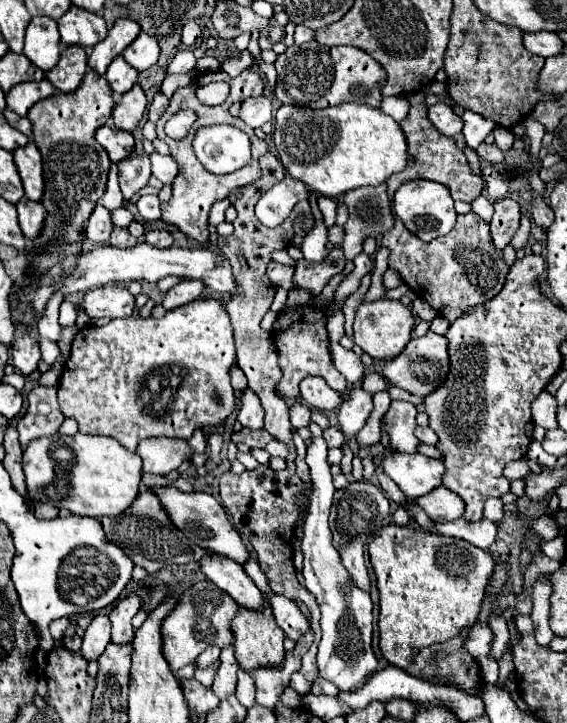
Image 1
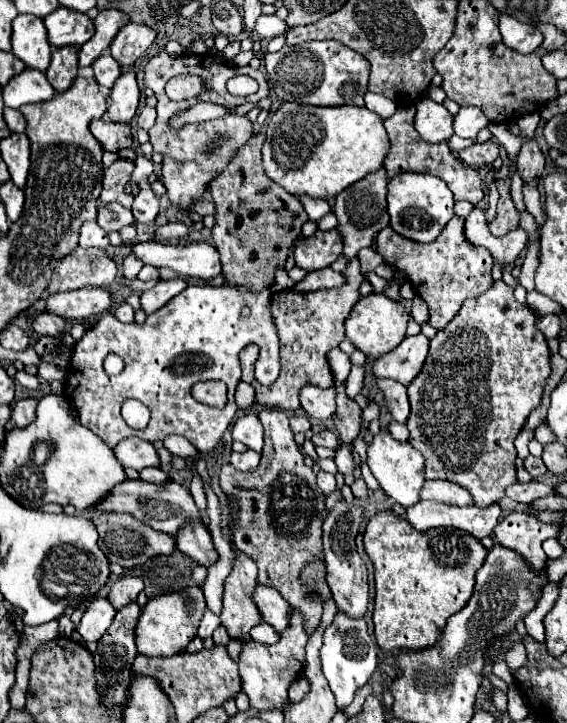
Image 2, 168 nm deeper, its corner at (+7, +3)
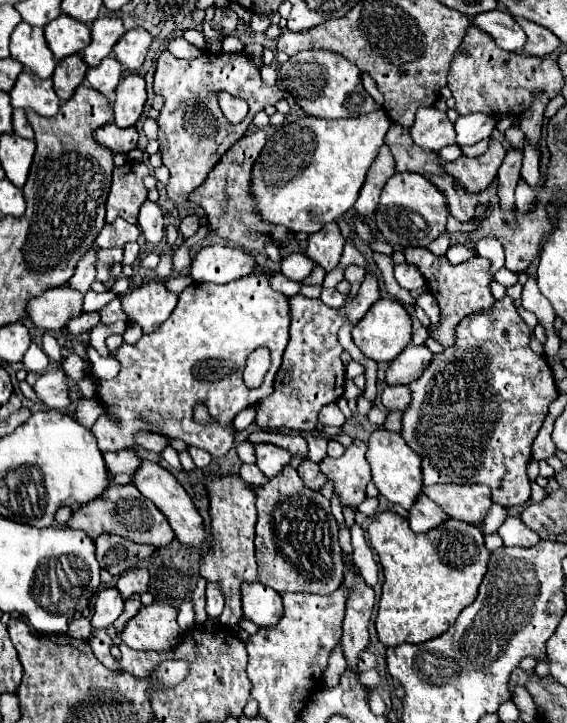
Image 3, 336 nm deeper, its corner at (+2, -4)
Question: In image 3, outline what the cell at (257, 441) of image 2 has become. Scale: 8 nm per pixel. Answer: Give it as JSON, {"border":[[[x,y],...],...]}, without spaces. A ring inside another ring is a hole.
{"border":[[[255,444],[255,456],[257,466],[265,476],[279,474],[279,470],[283,470],[291,460],[291,454],[275,444]]]}

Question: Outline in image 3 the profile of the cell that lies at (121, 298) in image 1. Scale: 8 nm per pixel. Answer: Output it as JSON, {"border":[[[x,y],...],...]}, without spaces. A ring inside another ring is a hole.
{"border":[[[67,284],[51,288],[29,302],[27,314],[35,326],[45,330],[61,330],[71,318],[83,314],[83,294]]]}

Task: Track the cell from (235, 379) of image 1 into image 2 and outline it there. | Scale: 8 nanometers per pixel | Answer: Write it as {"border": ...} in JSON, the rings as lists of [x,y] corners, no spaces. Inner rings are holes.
{"border":[[[242,381],[238,385],[238,389],[236,389],[236,405],[242,411],[246,411],[246,409],[250,409],[254,405],[254,387],[250,383]]]}

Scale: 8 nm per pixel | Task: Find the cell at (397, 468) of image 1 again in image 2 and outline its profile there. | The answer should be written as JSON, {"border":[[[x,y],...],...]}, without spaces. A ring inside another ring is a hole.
{"border":[[[380,431],[368,445],[366,463],[376,481],[380,483],[382,491],[396,499],[402,507],[412,507],[414,503],[420,501],[420,489],[424,485],[424,457],[410,443],[396,441],[388,431]]]}

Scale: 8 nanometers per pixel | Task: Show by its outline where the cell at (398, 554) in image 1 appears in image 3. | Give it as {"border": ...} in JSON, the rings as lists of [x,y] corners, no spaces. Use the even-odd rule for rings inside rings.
{"border":[[[379,512],[373,516],[367,534],[385,574],[379,614],[375,622],[379,640],[385,648],[395,648],[401,644],[421,644],[433,640],[435,636],[441,636],[443,632],[447,632],[449,626],[453,626],[459,612],[477,598],[477,588],[487,572],[489,562],[489,550],[485,548],[483,534],[477,526],[449,518],[443,526],[437,526],[425,534],[415,534],[409,528],[409,522],[399,514]]]}

